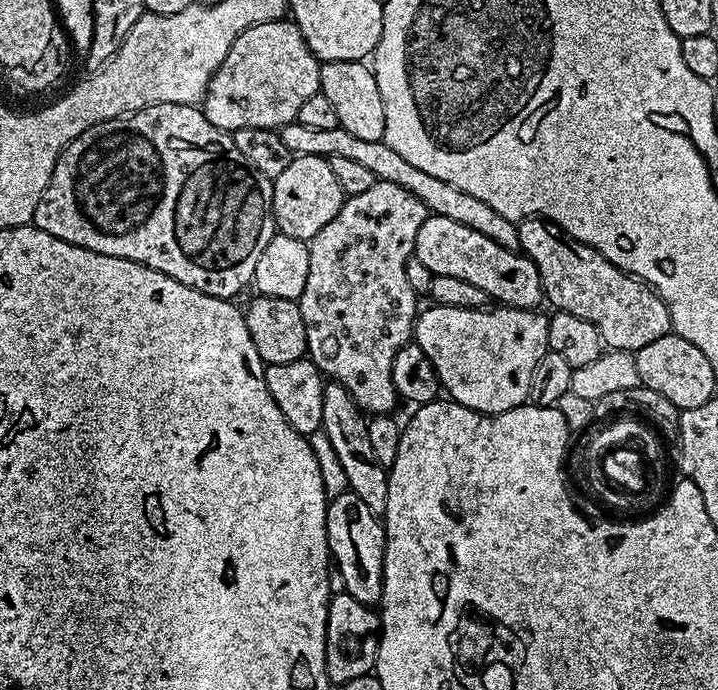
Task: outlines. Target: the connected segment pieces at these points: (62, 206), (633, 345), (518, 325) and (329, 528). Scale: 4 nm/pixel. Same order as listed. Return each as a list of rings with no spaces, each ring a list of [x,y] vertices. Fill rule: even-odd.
[[[155,104],[122,115],[117,120],[104,120],[101,124],[87,128],[81,136],[70,141],[62,155],[56,159],[54,174],[38,202],[36,213],[32,215],[32,224],[46,230],[46,234],[54,234],[54,238],[62,242],[89,248],[98,254],[126,258],[130,262],[150,266],[182,282],[182,286],[202,290],[202,294],[210,294],[223,300],[236,298],[244,287],[252,284],[254,266],[258,266],[262,250],[266,250],[272,237],[277,235],[276,220],[272,216],[272,181],[266,178],[266,174],[262,174],[262,170],[254,170],[254,166],[246,162],[246,158],[238,151],[238,146],[234,146],[231,132],[224,132],[214,126],[214,122],[210,122],[203,110],[194,104]]]
[[[529,216],[527,220],[519,221],[516,233],[520,239],[519,251],[529,256],[534,266],[538,266],[547,303],[552,303],[553,309],[578,314],[578,318],[586,318],[586,322],[590,322],[590,326],[598,330],[601,341],[609,349],[635,354],[642,346],[647,346],[648,343],[672,332],[672,319],[663,298],[643,280],[637,280],[635,276],[628,275],[606,258],[602,258],[598,250],[567,236],[561,232],[559,226],[550,224],[539,216]]]
[[[432,304],[417,315],[414,342],[430,358],[441,389],[457,404],[497,414],[525,403],[538,358],[548,351],[548,316],[530,308],[459,308]]]
[[[347,491],[331,497],[328,501],[326,514],[326,534],[328,535],[328,551],[334,561],[334,568],[340,571],[343,591],[350,594],[350,598],[358,598],[358,602],[369,606],[379,605],[384,585],[384,525],[381,517],[376,516],[366,507],[366,502],[358,498],[358,494]]]

